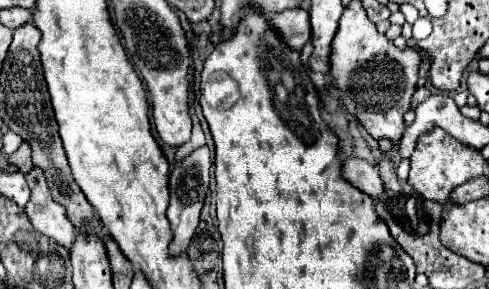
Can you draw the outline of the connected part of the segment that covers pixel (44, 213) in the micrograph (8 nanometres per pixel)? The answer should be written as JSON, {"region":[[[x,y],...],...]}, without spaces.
{"region":[[[34,168],[26,174],[26,180],[32,190],[32,198],[26,206],[26,214],[30,216],[30,222],[34,224],[34,228],[38,228],[38,232],[54,238],[60,246],[70,250],[76,240],[76,234],[74,228],[70,228],[70,220],[66,220],[62,208],[58,208],[58,204],[50,200],[46,178],[42,176],[42,172],[38,172],[38,168]]]}

